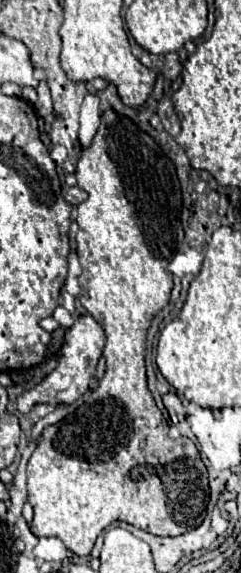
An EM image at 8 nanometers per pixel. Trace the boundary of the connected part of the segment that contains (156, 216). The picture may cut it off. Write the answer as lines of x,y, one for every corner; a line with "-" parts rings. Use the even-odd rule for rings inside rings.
141,129
139,131
97,131
93,145
85,151
81,151
77,169
77,185
81,189
85,189
89,193
89,197
77,205
77,255
79,255
79,263
83,267
83,273
79,275
79,285
81,285
81,303
83,307
103,325
103,329
107,331
107,343
103,349
103,357
107,359
107,371
103,375
103,379
99,381
99,387
95,391
91,391
89,399
75,409
75,415
71,413
67,419
49,425
37,445
37,449
33,451
29,465
27,465
27,491
29,491
29,503
33,505
35,517
31,523
31,531
37,537
59,537
67,549
71,549
75,555
79,557
87,557
95,545
97,535
111,525
113,521
127,521
129,525
143,529
147,533
153,535
161,535
161,537
179,537
195,527
199,527
205,519
205,507
209,501
209,483
207,483
207,469
201,461
201,455
195,447
195,443
191,439
171,439
169,437
169,425
163,419
161,411
155,405
155,399
147,387
146,367
145,367
145,341
147,341
147,329
151,325
151,319
155,317
155,313
159,313
171,297
171,289
173,289
173,277
167,271
169,261
173,259
173,255
177,253
179,245
183,243
183,227
181,227
181,189
179,189
179,179
175,175
175,165
169,161
169,157
161,151
161,147
-
117,401
125,407
125,409
117,409

